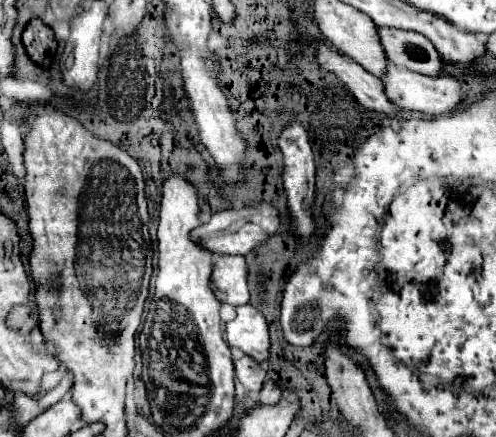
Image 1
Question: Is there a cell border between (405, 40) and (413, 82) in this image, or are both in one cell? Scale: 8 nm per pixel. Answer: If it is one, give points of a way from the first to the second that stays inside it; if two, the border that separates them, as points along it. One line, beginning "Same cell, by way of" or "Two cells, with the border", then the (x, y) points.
Two cells, with the border (390, 64), (396, 65), (398, 68), (405, 68), (409, 71), (414, 71), (415, 73), (422, 73), (423, 75), (433, 77), (445, 76), (448, 72)

